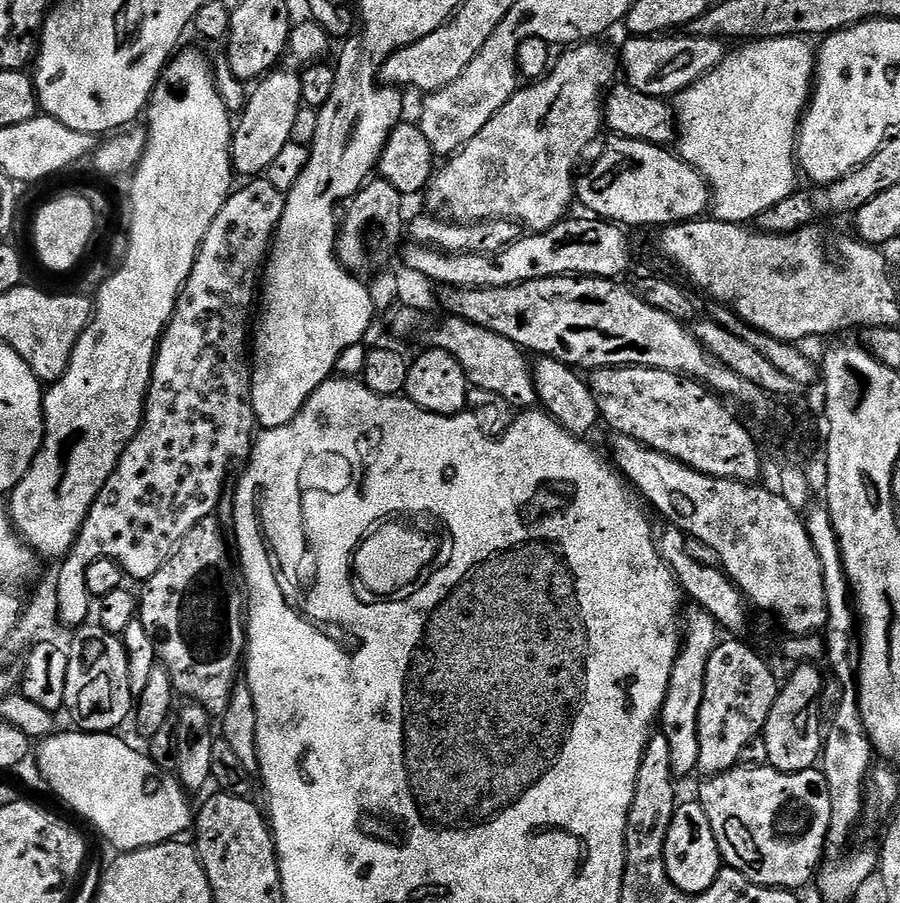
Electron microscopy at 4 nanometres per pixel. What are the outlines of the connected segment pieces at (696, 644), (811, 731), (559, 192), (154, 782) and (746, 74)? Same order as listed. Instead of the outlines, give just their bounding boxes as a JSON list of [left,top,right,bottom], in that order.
[[658,608,718,778],[762,664,824,772],[426,42,618,234],[39,731,194,853],[675,38,816,224]]

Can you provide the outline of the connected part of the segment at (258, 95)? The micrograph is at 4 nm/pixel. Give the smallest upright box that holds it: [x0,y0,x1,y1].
[232,70,302,178]

